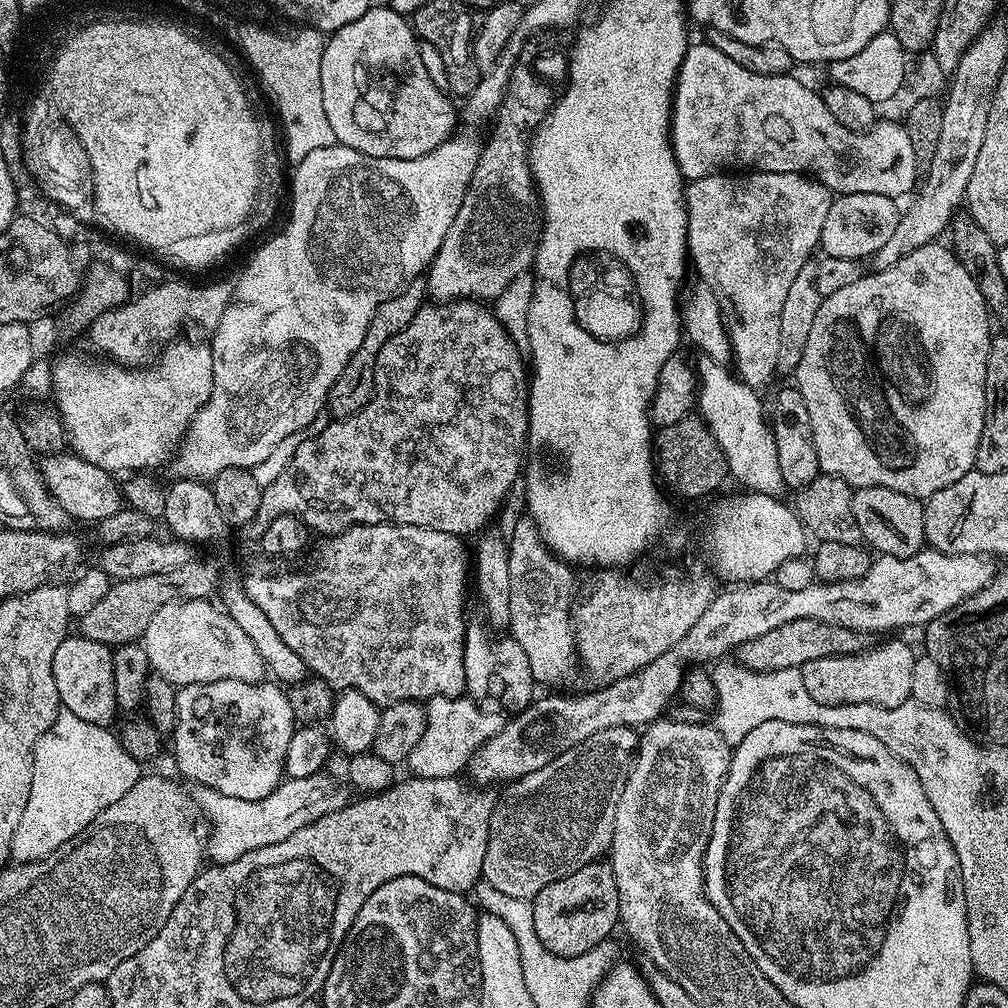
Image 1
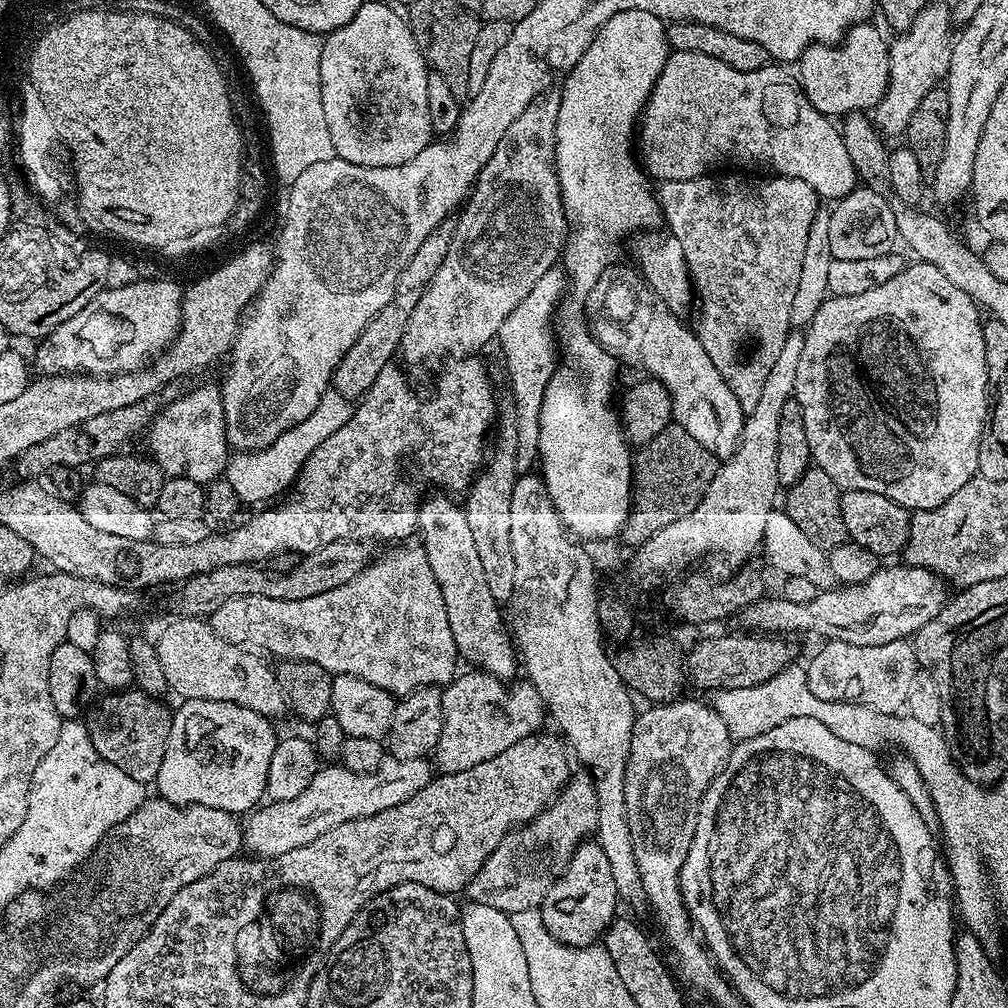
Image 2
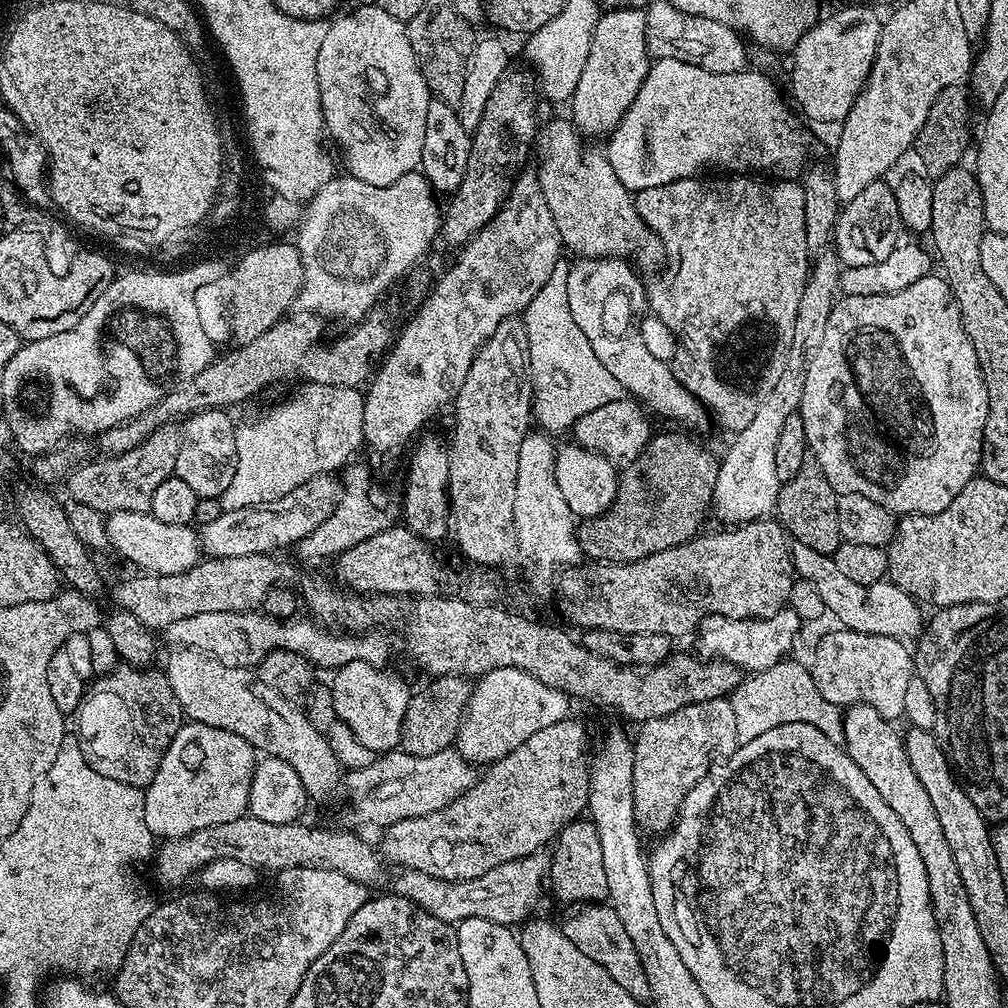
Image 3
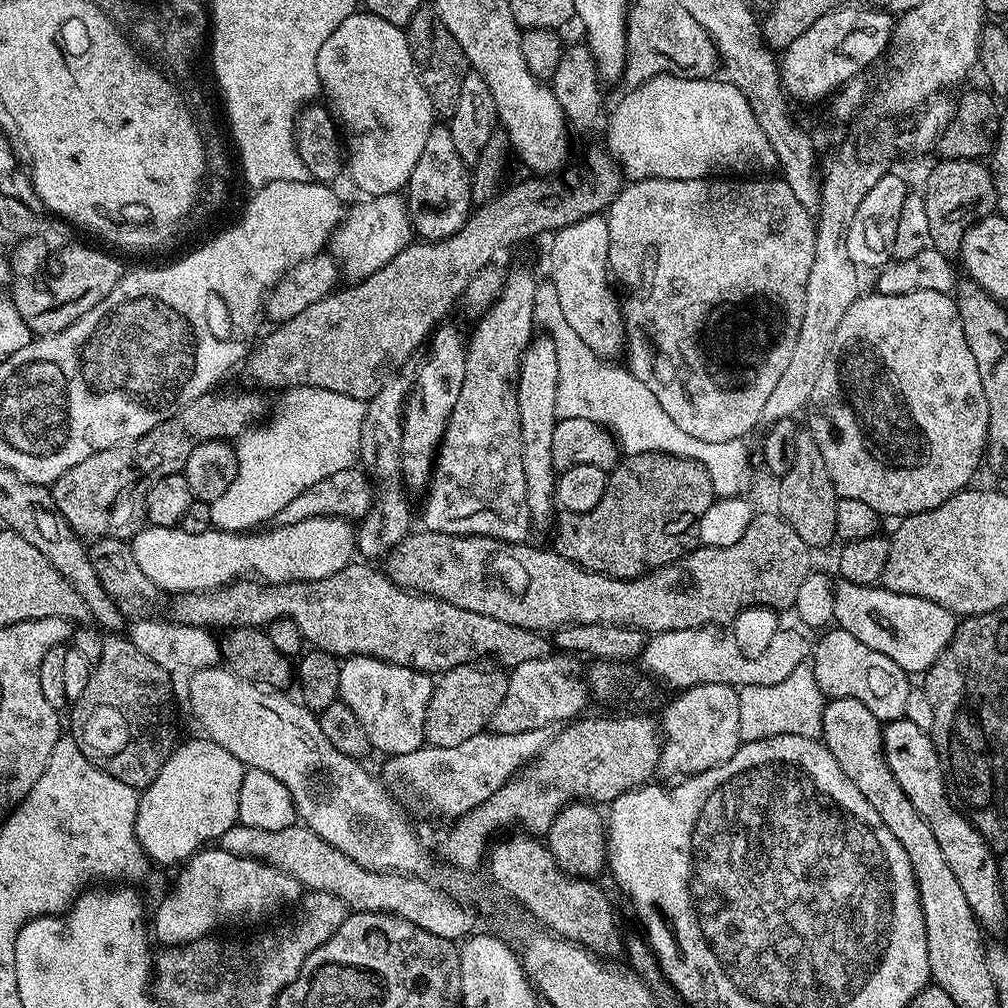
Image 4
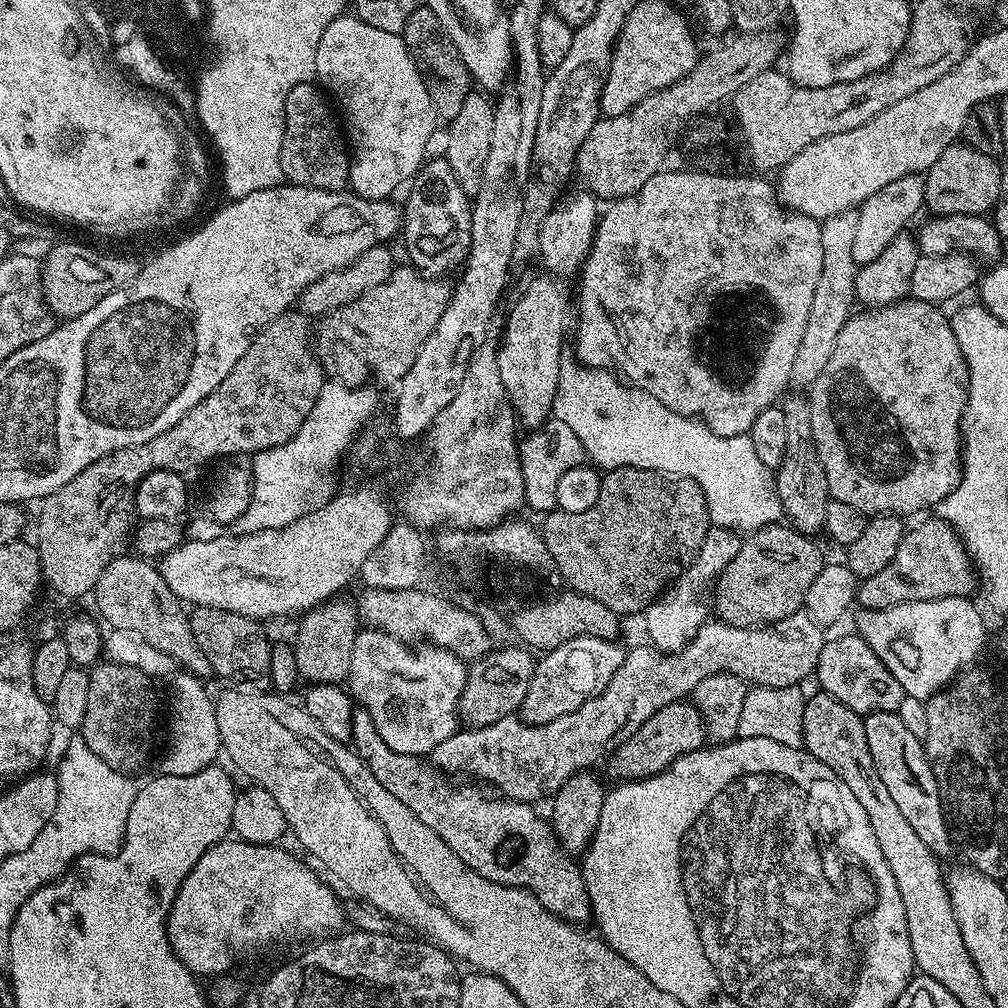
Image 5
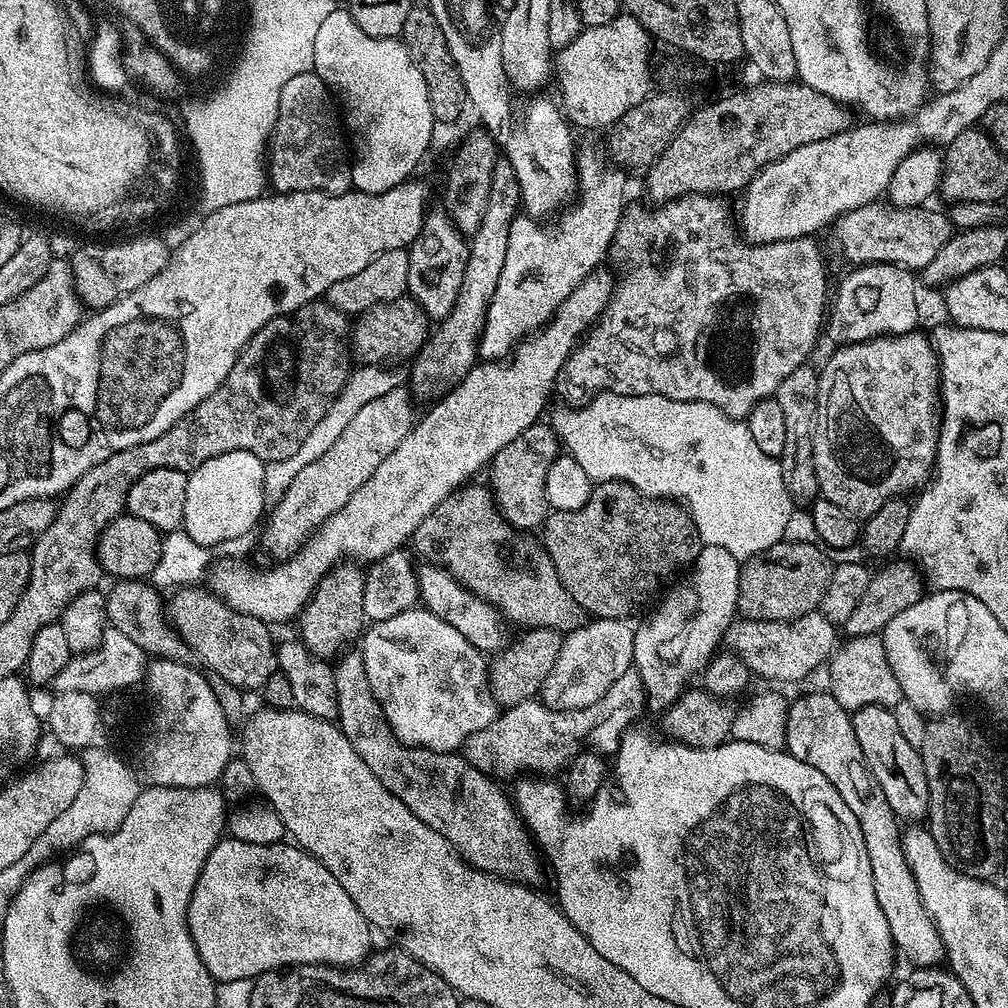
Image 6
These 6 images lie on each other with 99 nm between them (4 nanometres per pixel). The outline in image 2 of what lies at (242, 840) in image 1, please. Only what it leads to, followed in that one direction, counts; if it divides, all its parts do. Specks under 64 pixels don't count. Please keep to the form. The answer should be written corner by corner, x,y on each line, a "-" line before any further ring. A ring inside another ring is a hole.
386,758
382,766
370,774
354,774
343,766
324,767
317,770
310,786
306,786
298,798
265,803
243,821
242,848
245,853
256,858
281,856
286,854
286,850
314,842
314,838
326,834
326,830
342,826
344,822
382,814
382,810
390,810
390,806
398,806
406,802
406,798
414,798
414,794
418,794
418,790
422,790
434,778
433,765
427,759

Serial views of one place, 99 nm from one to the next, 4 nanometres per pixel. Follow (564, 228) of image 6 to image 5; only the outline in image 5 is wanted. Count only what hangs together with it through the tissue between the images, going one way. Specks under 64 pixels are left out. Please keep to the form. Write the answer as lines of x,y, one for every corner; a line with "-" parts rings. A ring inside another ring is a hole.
551,275
536,276
524,288
524,293
512,304
508,321
504,324
504,337
498,340
498,374
502,374
502,386
510,397
514,415
525,429
541,428
552,416
552,403
558,390
558,374
564,352
564,327
568,324
568,300

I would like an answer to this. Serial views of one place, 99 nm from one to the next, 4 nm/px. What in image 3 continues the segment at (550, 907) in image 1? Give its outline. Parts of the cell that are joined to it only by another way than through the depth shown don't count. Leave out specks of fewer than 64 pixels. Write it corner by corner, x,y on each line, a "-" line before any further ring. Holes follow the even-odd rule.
591,819
571,820
558,833
552,850
553,852
550,852
550,892
552,888
553,894
562,903
572,904
571,906
583,906
585,904
595,904
607,897
606,870
602,866
602,842
598,842
598,830
593,826

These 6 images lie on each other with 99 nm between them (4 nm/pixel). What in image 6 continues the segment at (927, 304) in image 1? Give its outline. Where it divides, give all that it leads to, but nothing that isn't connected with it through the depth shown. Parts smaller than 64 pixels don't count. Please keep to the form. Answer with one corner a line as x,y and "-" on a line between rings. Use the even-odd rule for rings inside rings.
923,331
907,332
901,336
878,336
874,340
846,344
835,349
836,353
819,369
820,385
818,386
818,418
814,430
814,470
818,474
819,495
825,500
834,502
834,506
842,506
851,516
867,518
873,516
883,504
897,498
907,497
907,492
915,493
923,489
932,478
936,467
936,447
940,437
940,418
942,405
940,402
940,358
931,339
922,334

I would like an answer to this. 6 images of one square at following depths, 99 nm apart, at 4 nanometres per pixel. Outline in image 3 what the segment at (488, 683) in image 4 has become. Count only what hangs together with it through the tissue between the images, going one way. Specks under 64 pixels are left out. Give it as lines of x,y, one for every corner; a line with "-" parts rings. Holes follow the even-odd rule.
438,676
427,682
429,684
421,692
411,693
406,718
402,722
400,748
415,756
447,752
455,745
460,721
464,718
468,699
472,696
473,685
462,676

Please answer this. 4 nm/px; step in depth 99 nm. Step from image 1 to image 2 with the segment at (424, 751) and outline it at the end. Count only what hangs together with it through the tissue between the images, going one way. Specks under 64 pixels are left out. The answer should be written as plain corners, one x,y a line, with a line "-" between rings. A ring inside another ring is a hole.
468,670
465,676
457,675
443,689
444,721
434,753
435,767
441,773
470,770
470,766
478,766
478,762
502,754
502,750
539,729
536,727
546,720
546,709
538,690
527,682
513,683
512,692
508,692
508,688
505,681
494,678
489,672

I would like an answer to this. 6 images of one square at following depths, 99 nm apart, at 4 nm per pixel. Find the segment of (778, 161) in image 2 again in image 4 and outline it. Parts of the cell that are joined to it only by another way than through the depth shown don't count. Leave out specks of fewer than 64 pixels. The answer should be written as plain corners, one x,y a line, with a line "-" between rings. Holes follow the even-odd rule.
663,74
650,78
644,84
637,84
616,104
612,117
608,120
608,144
606,151
613,160
618,162
618,167
629,181
645,180
646,178
666,178
667,180
703,180
713,174
735,174
744,178
749,174
768,174
773,167
777,167
776,151
770,146
768,135
758,126
758,118
754,118
754,110
750,102
746,102
746,94
738,90
727,79
709,78
706,80
687,80
681,76
665,76

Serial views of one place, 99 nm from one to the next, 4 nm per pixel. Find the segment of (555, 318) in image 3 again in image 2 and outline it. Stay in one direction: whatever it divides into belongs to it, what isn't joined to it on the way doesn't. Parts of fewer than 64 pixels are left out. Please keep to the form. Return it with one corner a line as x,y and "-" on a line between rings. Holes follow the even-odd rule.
557,266
546,270
538,283
502,322
498,333
498,345
504,351
504,360
508,363
508,380
512,383
512,404
516,407
516,470
520,474
533,471
538,453
538,434
540,433
540,411
542,398
550,378
558,367
558,344
554,339
554,317
566,292
566,273

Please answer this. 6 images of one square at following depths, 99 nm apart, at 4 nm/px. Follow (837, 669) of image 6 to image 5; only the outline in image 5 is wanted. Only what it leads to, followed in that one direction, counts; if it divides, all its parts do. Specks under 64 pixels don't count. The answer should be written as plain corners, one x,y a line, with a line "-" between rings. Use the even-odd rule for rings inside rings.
859,634
844,636
841,640
825,639
822,654
818,654
818,666
814,680
827,696
850,706
850,710
861,714
869,712
898,712
904,698
902,686
898,686
898,678
886,670
882,658
870,650
870,646

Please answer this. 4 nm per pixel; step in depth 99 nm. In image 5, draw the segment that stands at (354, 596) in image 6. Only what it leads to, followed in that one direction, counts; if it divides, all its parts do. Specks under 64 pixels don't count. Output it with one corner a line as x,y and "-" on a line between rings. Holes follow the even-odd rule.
333,598
317,604
299,617
296,640
292,644
300,680
309,685
343,685
350,674
350,657
354,654
354,638
358,631
358,613
351,599

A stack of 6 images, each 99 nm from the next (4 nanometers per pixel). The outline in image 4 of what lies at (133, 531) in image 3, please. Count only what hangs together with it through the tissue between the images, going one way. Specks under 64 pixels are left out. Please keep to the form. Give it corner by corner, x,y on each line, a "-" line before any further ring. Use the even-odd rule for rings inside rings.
324,516
306,518
305,521
294,522
293,524
283,524
274,526
270,532
268,530
249,530
247,532
221,532
219,530
209,530
206,534
186,534
178,526
175,528
153,528
145,526
140,529
138,535
133,536
130,545
134,554
134,559
138,562
138,567
146,574
147,578
159,589
161,593
172,592
179,594
182,592
211,592
214,588
222,588
231,585
233,582
243,581
245,578
259,578
265,585
270,584
300,584
304,580
321,580
330,578
338,574
347,564
353,563
356,551
356,528
353,527
347,519
341,519
338,516

